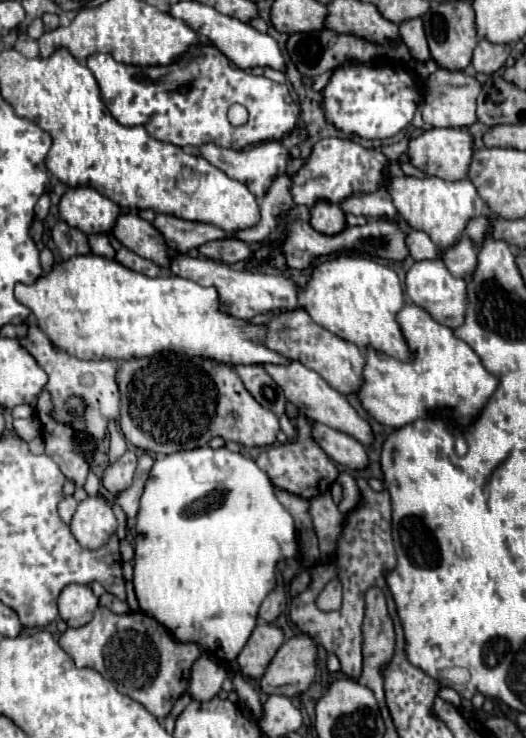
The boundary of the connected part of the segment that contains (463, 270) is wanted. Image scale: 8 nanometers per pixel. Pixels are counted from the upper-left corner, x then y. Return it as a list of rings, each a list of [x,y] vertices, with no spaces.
[[[463,234],[461,240],[443,254],[443,262],[447,262],[447,268],[455,278],[473,274],[473,270],[477,270],[477,248],[473,240]]]

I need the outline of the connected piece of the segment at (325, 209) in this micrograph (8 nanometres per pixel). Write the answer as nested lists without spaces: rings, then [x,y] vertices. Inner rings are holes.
[[[321,200],[311,210],[311,226],[317,232],[327,234],[327,236],[339,234],[347,226],[345,212],[337,204],[331,204],[331,202]]]

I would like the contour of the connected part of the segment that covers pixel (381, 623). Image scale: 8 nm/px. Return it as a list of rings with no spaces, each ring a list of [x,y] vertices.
[[[369,588],[365,598],[367,598],[367,610],[365,610],[365,622],[363,622],[365,664],[363,664],[361,678],[357,682],[373,690],[379,702],[379,708],[385,708],[381,666],[387,664],[393,656],[393,648],[395,648],[393,622],[387,616],[385,596],[379,588]]]

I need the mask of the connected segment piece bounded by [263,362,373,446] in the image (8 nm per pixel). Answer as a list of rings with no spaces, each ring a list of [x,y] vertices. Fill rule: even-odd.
[[[291,362],[291,364],[285,364],[285,366],[275,366],[275,364],[265,364],[263,366],[267,370],[267,374],[283,388],[285,392],[285,398],[289,402],[293,402],[297,406],[297,410],[309,418],[313,418],[315,422],[329,426],[329,428],[335,428],[335,430],[341,430],[353,438],[357,438],[363,446],[371,446],[373,444],[373,430],[369,426],[367,420],[363,420],[357,410],[347,402],[347,398],[343,394],[339,394],[337,390],[333,390],[317,372],[305,368],[301,362]]]

